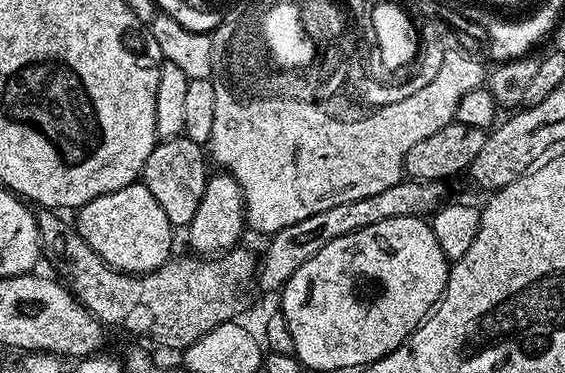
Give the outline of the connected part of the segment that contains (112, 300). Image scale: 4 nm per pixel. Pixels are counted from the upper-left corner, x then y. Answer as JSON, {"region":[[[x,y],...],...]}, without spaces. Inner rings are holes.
{"region":[[[44,209],[35,216],[40,246],[45,252],[53,251],[64,262],[64,271],[68,274],[68,290],[95,319],[99,319],[101,324],[109,328],[125,327],[136,335],[149,335],[150,338],[157,339],[164,347],[183,349],[198,341],[198,337],[210,333],[210,329],[233,322],[248,307],[248,294],[251,293],[252,287],[254,291],[254,284],[258,279],[258,259],[257,256],[252,256],[244,245],[237,245],[231,251],[211,257],[173,257],[145,275],[125,275],[123,271],[115,271],[106,261],[102,261],[102,257],[98,257],[98,253],[94,253],[90,245],[86,245],[86,241],[76,232],[75,226],[68,224],[67,227],[56,215],[59,214],[55,210]]]}

